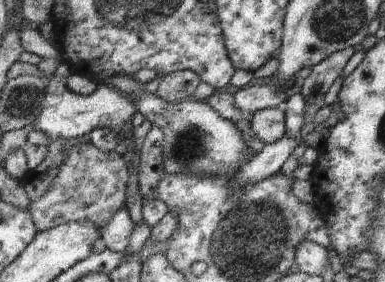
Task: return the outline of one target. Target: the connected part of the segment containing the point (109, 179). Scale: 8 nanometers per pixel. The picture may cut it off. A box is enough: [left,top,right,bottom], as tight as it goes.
[29,142,129,232]

